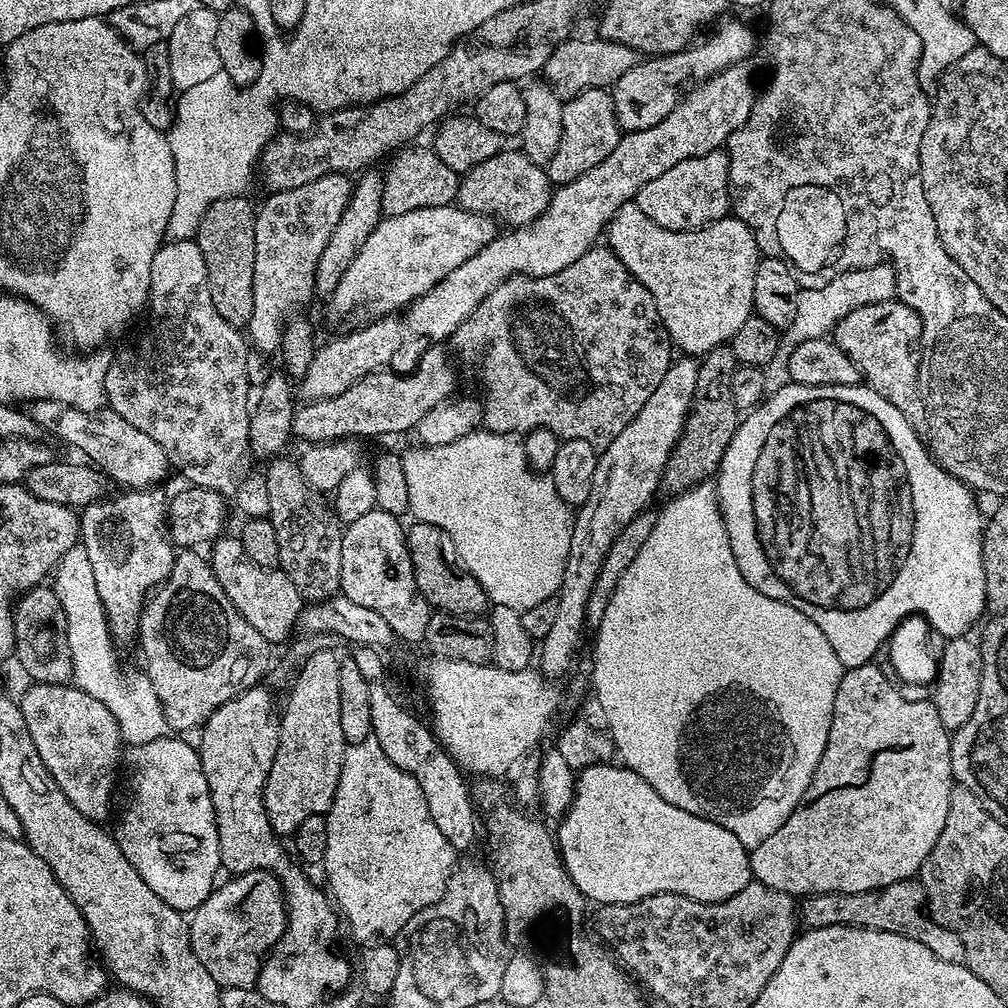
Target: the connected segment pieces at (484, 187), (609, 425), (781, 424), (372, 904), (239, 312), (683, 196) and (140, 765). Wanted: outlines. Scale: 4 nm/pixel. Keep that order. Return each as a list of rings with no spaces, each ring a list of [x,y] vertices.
[[[505,150],[494,154],[494,158],[486,158],[486,162],[478,162],[478,166],[474,166],[469,172],[463,173],[462,179],[460,181],[460,195],[458,197],[459,207],[465,208],[467,212],[481,212],[484,216],[490,216],[495,218],[497,221],[503,222],[505,220],[505,225],[508,226],[519,226],[522,224],[530,223],[534,218],[541,216],[548,208],[548,203],[552,200],[552,193],[554,191],[554,185],[548,181],[548,173],[543,167],[534,162],[530,162],[530,158],[526,158],[526,154],[522,150],[515,150],[516,152],[511,152],[511,150]]]
[[[593,246],[589,252],[582,254],[582,258],[578,258],[578,262],[566,266],[566,270],[558,270],[558,274],[512,276],[502,281],[497,288],[490,290],[490,294],[486,294],[486,298],[482,298],[480,305],[462,322],[454,335],[454,342],[464,352],[470,351],[471,348],[488,348],[484,352],[484,361],[480,364],[480,380],[484,383],[482,424],[487,431],[527,434],[536,428],[545,428],[560,437],[561,441],[590,442],[598,450],[614,442],[614,438],[618,438],[618,434],[622,434],[622,430],[626,430],[626,426],[630,426],[630,422],[638,418],[638,410],[642,410],[642,406],[646,406],[646,401],[650,399],[650,394],[658,390],[658,382],[666,378],[666,370],[672,365],[674,359],[673,342],[660,321],[658,306],[654,306],[654,298],[650,298],[650,290],[646,290],[646,286],[638,282],[638,278],[607,246]]]
[[[788,383],[785,388],[769,395],[741,419],[734,438],[730,438],[730,446],[726,446],[714,483],[726,534],[730,538],[730,550],[734,554],[734,562],[738,562],[738,570],[742,570],[742,578],[746,578],[754,590],[766,594],[766,598],[774,598],[794,606],[794,610],[802,610],[802,614],[806,614],[806,618],[826,634],[826,642],[834,646],[834,654],[838,654],[838,662],[845,670],[873,663],[877,659],[876,651],[879,648],[881,651],[896,627],[913,614],[924,616],[931,631],[943,638],[968,636],[976,619],[985,615],[988,603],[982,562],[985,521],[982,516],[980,520],[980,508],[976,505],[973,489],[937,464],[921,433],[912,427],[898,406],[890,406],[882,394],[863,383],[842,386]]]
[[[373,738],[345,747],[338,790],[324,821],[326,854],[322,871],[328,879],[326,888],[339,915],[348,919],[348,928],[354,939],[368,942],[373,938],[399,937],[406,922],[410,922],[414,914],[444,897],[444,889],[447,888],[448,877],[457,863],[458,853],[445,835],[434,826],[418,781],[390,762]]]
[[[243,195],[214,201],[206,210],[206,214],[202,214],[202,222],[198,226],[194,237],[198,250],[202,250],[202,259],[206,261],[206,278],[210,286],[210,298],[214,298],[214,307],[218,309],[218,314],[222,314],[222,318],[226,318],[226,322],[230,322],[230,326],[238,329],[243,329],[247,326],[250,322],[250,314],[254,314],[254,226],[256,225],[257,209],[254,207],[254,204],[252,208],[252,204],[248,199],[247,195]]]
[[[717,150],[698,158],[686,158],[686,162],[678,162],[678,166],[670,166],[666,174],[646,182],[646,186],[638,190],[634,202],[638,210],[642,210],[646,218],[650,218],[650,222],[658,222],[658,226],[675,232],[695,232],[698,228],[713,224],[715,220],[725,219],[730,212],[730,170],[727,151]]]
[[[166,734],[154,742],[138,744],[127,749],[126,764],[128,760],[128,776],[132,779],[132,797],[129,798],[128,805],[125,806],[124,813],[121,814],[116,828],[114,827],[114,835],[120,843],[122,854],[126,854],[130,866],[134,866],[134,870],[138,870],[142,882],[146,882],[146,886],[150,886],[150,890],[154,890],[154,894],[158,894],[158,898],[162,898],[162,902],[166,902],[166,906],[170,906],[181,914],[191,914],[198,906],[202,906],[202,902],[206,902],[206,898],[216,887],[218,883],[216,872],[219,873],[221,867],[220,851],[218,850],[218,826],[214,818],[214,802],[210,802],[210,786],[206,786],[206,774],[202,770],[199,751],[193,745],[191,748],[184,740],[187,739],[176,734]]]

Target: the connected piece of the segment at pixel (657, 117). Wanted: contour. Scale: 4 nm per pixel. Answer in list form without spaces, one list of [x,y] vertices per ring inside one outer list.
[[[728,19],[715,21],[714,27],[707,33],[709,36],[703,37],[704,44],[696,42],[680,52],[672,52],[669,56],[641,59],[630,70],[626,70],[622,78],[618,78],[618,82],[612,85],[610,91],[618,126],[625,133],[650,130],[650,126],[658,126],[658,122],[662,122],[662,118],[666,118],[666,114],[674,110],[678,99],[676,88],[683,89],[689,82],[709,80],[732,64],[745,63],[749,59],[747,56],[755,48],[757,51],[758,36],[757,33],[756,36],[752,33],[751,26],[744,20]]]

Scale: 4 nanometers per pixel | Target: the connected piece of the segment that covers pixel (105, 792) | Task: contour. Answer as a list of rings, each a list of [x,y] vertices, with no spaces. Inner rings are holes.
[[[32,682],[27,686],[24,697],[20,696],[18,701],[39,757],[74,804],[74,810],[86,818],[104,822],[112,800],[112,787],[116,784],[116,763],[122,760],[120,727],[114,714],[98,698],[90,698],[90,694],[71,683]]]

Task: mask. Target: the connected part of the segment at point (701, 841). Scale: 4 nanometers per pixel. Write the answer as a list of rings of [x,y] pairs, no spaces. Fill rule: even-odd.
[[[616,762],[591,765],[589,768],[580,769],[576,776],[572,804],[563,819],[559,821],[558,826],[560,826],[560,829],[555,829],[554,839],[560,850],[560,858],[570,874],[574,886],[578,886],[578,890],[583,894],[585,901],[596,900],[597,905],[633,904],[642,898],[653,896],[659,892],[673,892],[674,894],[682,894],[684,897],[694,898],[695,901],[713,904],[733,897],[752,880],[752,857],[749,849],[744,848],[742,842],[738,842],[738,838],[734,838],[734,834],[730,834],[730,830],[726,830],[726,826],[718,826],[718,822],[710,822],[706,818],[695,816],[686,810],[678,810],[678,806],[672,806],[670,802],[666,802],[666,798],[662,798],[662,794],[658,794],[658,790],[654,790],[654,786],[650,786],[650,782],[646,782],[646,778],[634,774],[634,770],[623,767]]]

